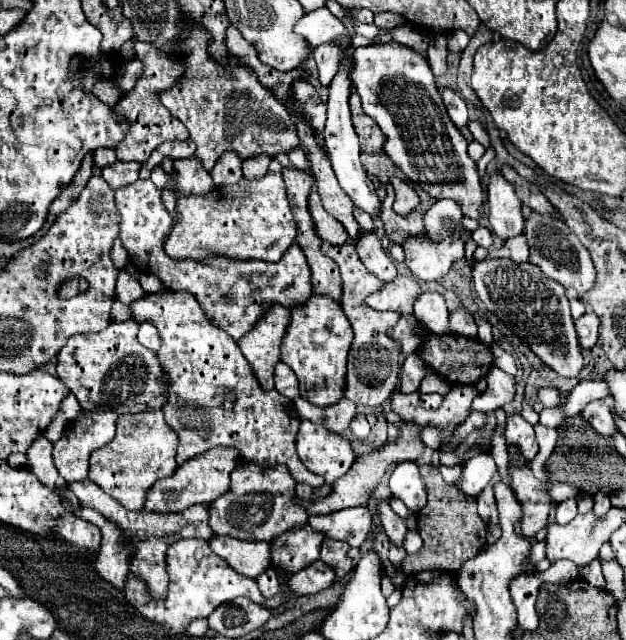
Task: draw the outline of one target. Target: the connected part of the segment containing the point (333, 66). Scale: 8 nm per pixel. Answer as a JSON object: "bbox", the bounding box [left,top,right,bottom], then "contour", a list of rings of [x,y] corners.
{"bbox":[313,41,345,85],"contour":[[[341,41],[319,45],[313,51],[313,57],[317,61],[317,69],[319,69],[319,81],[323,85],[329,85],[331,79],[335,77],[335,71],[337,71],[337,67],[341,63],[343,51],[345,51],[345,45]]]}

